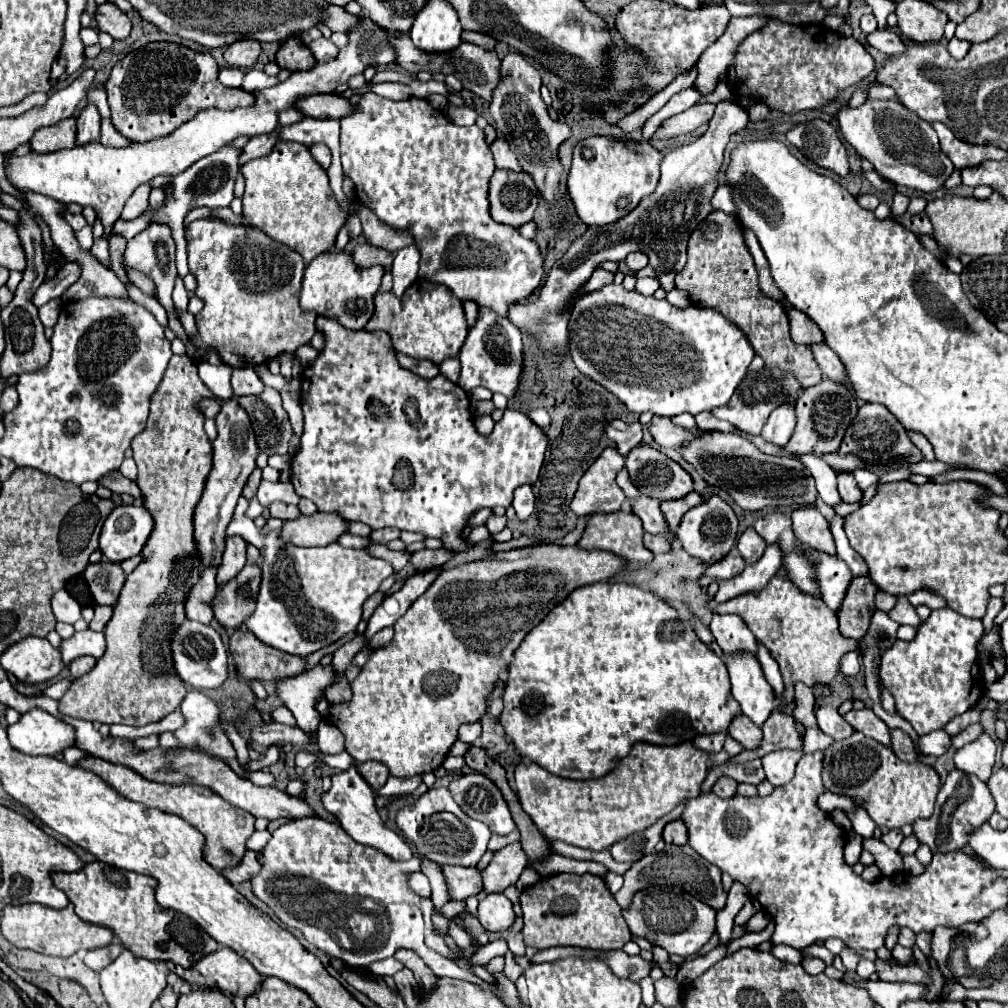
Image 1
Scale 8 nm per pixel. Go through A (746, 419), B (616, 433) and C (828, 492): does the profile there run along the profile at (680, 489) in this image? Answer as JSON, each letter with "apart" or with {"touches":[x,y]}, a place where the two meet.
{"A":"apart","B":{"touches":[632,449]},"C":"apart"}

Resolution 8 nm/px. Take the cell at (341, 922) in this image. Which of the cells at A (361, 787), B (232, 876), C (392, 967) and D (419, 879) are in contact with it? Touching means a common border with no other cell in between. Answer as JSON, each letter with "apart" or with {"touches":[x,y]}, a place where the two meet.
{"A":{"touches":[371,845]},"B":{"touches":[260,867]},"C":{"touches":[379,959]},"D":{"touches":[410,884]}}

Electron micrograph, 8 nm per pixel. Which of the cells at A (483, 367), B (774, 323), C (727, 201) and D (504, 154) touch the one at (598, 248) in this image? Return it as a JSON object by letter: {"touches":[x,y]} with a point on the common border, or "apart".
{"A":{"touches":[513,323]},"B":{"touches":[686,249]},"C":{"touches":[713,196]},"D":"apart"}

